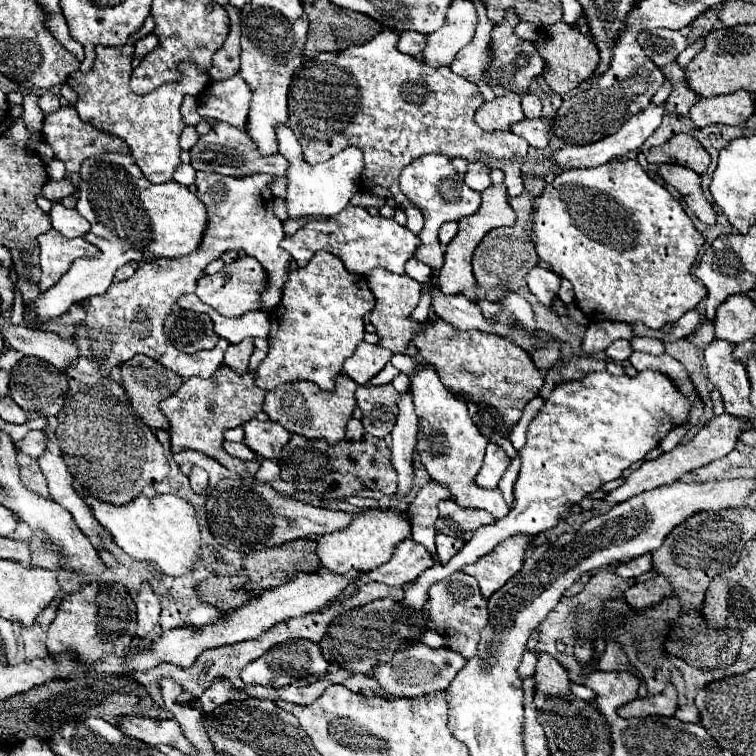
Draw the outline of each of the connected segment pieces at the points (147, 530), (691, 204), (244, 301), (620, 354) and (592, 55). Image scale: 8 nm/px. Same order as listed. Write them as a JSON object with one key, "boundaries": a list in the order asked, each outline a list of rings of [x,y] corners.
{"boundaries":[[[[160,494],[156,498],[140,496],[128,506],[108,506],[92,496],[84,496],[96,520],[108,530],[114,542],[140,562],[154,562],[166,576],[186,576],[194,572],[194,564],[202,560],[200,528],[196,510],[186,500],[174,494]]],[[[658,164],[658,176],[682,194],[686,206],[694,212],[694,216],[698,220],[702,220],[706,224],[716,222],[716,212],[710,206],[710,202],[704,198],[702,186],[700,186],[700,176],[694,170],[688,170],[678,164]]],[[[242,256],[230,264],[226,264],[218,274],[204,274],[198,280],[196,286],[196,296],[200,296],[208,306],[212,306],[216,312],[220,312],[226,318],[236,318],[242,316],[244,312],[256,310],[260,308],[260,290],[264,290],[264,268],[260,266],[260,262],[256,262],[256,258],[250,256]]],[[[616,340],[616,342],[612,342],[612,344],[604,350],[604,354],[606,354],[606,358],[610,358],[610,360],[624,362],[624,360],[630,358],[632,348],[630,348],[628,340]]],[[[562,20],[552,24],[552,26],[540,28],[538,40],[534,46],[540,52],[540,56],[546,60],[542,78],[546,80],[550,90],[556,94],[568,94],[570,90],[574,90],[582,82],[586,82],[594,74],[598,60],[600,60],[600,54],[598,54],[594,40],[588,34],[582,34],[578,28],[572,28]]]]}

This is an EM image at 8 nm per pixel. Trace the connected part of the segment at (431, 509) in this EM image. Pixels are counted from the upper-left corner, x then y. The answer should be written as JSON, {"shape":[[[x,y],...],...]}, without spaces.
{"shape":[[[428,480],[428,484],[418,492],[414,502],[408,506],[408,518],[412,526],[412,540],[420,542],[438,562],[434,536],[436,536],[436,518],[438,518],[438,502],[444,498],[452,498],[452,492],[448,486],[440,486],[440,482]]]}

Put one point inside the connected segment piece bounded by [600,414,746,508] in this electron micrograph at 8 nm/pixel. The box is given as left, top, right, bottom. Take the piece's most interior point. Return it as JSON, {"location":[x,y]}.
{"location":[717,437]}

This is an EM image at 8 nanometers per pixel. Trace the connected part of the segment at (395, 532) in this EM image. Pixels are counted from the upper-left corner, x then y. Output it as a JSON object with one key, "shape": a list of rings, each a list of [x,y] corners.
{"shape":[[[366,510],[356,514],[352,526],[342,532],[324,534],[318,538],[316,554],[322,566],[334,574],[348,574],[350,570],[358,570],[366,574],[368,570],[384,564],[390,560],[394,546],[408,538],[408,518],[398,512],[380,512],[380,510]]]}

